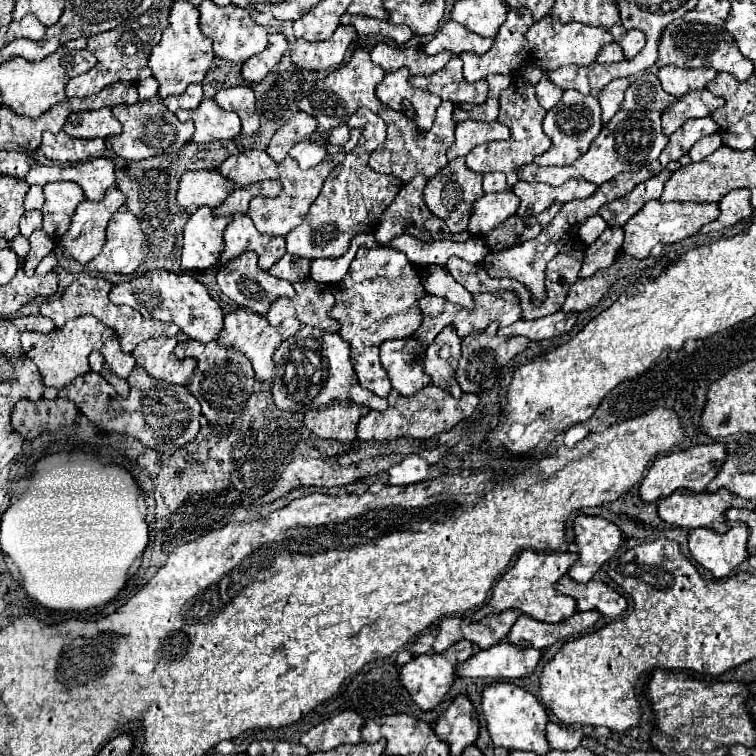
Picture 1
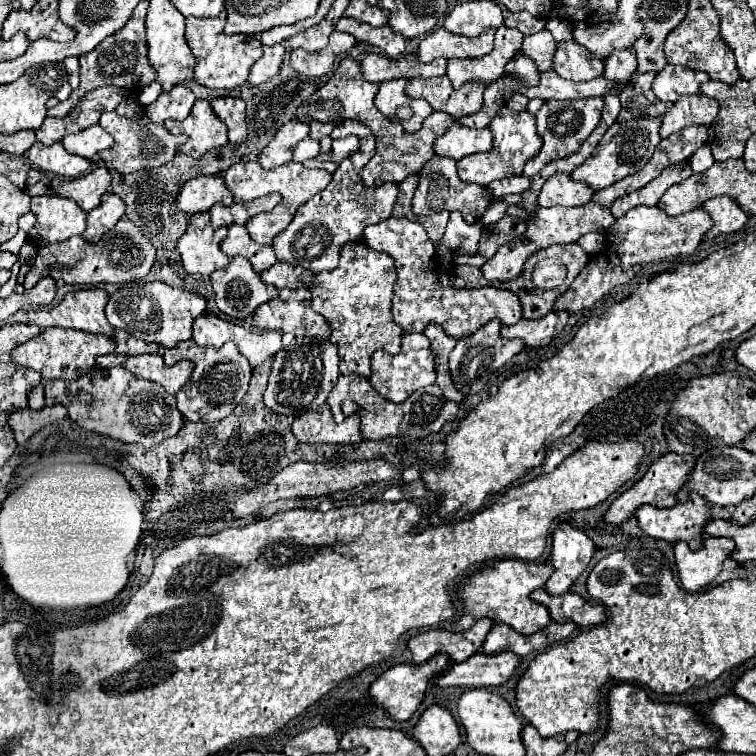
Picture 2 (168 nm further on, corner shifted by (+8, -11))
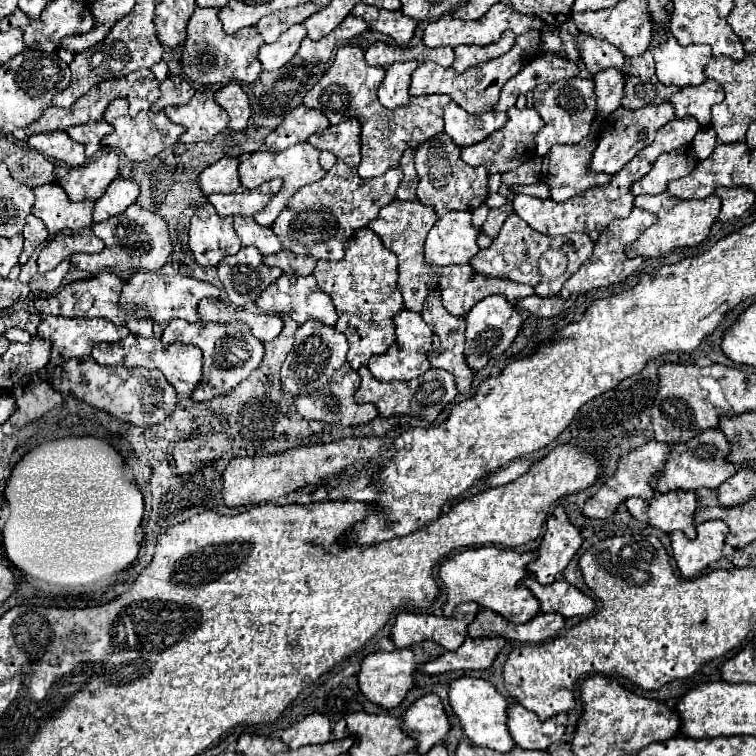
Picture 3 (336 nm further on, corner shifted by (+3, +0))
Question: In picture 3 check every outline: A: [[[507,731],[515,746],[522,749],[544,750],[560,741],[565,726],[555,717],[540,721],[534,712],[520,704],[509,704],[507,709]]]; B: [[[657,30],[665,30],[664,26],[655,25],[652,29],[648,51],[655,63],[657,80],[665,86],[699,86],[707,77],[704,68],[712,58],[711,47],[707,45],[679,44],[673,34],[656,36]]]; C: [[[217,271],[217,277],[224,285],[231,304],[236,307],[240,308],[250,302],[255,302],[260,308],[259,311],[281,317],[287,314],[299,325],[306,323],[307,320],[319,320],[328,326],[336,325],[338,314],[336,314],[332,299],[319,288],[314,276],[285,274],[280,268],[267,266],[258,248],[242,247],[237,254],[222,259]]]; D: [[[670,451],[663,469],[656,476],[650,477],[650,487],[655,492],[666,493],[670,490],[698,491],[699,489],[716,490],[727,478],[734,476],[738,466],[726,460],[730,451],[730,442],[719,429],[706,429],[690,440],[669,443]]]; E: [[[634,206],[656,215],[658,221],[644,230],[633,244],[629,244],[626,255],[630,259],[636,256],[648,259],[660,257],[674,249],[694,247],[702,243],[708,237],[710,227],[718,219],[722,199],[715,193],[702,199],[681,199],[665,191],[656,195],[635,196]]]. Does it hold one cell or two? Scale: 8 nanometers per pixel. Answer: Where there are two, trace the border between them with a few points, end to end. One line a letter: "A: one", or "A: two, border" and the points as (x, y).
A: one
B: one
C: two, border (282, 272), (268, 286), (255, 301)
D: one
E: one

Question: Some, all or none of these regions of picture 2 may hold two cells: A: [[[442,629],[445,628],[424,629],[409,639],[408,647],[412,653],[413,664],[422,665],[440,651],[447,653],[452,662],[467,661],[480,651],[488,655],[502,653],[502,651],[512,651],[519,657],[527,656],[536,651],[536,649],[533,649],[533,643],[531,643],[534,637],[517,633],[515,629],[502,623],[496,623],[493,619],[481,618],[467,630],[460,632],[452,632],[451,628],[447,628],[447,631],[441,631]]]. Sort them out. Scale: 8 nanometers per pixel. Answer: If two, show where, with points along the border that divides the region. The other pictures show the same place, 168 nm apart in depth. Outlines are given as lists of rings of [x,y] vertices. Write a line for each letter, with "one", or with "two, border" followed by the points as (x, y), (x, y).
A: two, border (496, 623), (486, 635), (481, 650)

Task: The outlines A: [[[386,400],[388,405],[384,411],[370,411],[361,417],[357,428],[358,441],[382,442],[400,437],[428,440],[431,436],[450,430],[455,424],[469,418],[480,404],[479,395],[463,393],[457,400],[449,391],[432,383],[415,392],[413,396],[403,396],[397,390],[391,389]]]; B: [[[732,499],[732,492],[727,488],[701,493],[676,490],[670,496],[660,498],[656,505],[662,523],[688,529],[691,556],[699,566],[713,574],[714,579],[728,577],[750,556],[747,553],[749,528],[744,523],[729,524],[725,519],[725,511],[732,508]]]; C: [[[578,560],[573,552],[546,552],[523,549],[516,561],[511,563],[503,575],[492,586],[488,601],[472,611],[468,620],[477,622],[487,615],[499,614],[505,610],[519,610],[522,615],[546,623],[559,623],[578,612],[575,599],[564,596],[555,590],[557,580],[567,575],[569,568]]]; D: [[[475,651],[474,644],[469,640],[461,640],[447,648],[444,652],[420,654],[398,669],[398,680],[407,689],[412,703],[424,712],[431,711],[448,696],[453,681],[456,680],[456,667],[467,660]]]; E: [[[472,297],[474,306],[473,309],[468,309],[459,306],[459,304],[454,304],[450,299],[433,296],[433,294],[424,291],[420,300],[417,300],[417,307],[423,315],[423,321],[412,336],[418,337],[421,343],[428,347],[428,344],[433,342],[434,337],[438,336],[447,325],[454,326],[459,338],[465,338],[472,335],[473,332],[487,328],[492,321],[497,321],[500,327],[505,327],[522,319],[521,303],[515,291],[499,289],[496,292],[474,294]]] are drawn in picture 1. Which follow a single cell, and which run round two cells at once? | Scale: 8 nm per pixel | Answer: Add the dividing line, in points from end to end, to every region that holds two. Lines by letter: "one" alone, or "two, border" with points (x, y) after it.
A: one
B: two, border (731, 524), (723, 533), (718, 533), (705, 527), (696, 527), (689, 531)
C: one
D: one
E: one

